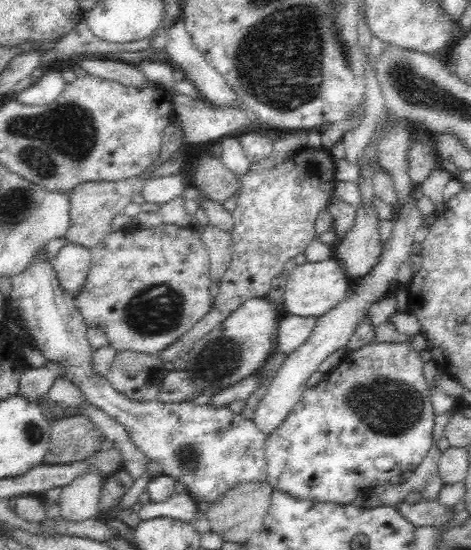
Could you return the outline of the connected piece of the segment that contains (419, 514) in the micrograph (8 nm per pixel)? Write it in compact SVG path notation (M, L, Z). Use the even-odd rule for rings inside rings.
M424 498L415 504L409 504L403 500L395 507L407 521L413 523L416 527L433 525L439 528L443 522L451 520L451 516L453 516L451 507L439 504L435 499Z

